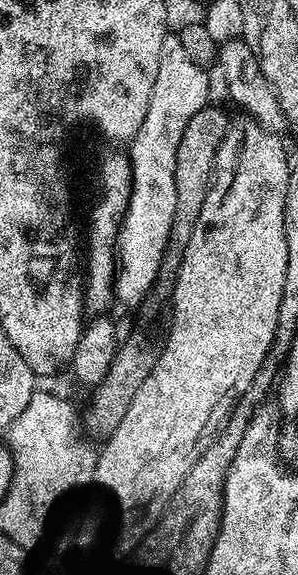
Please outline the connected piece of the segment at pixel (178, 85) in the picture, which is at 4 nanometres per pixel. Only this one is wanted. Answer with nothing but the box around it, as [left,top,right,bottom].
[113,33,211,307]

